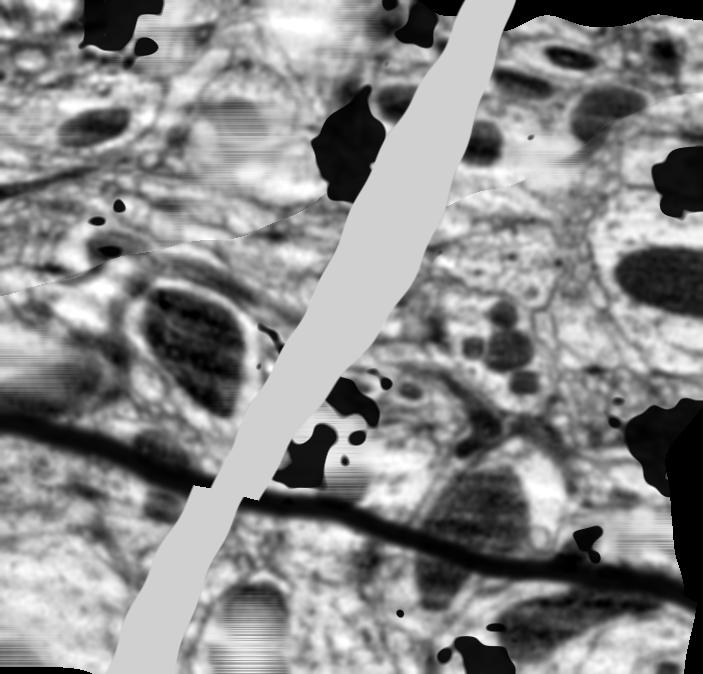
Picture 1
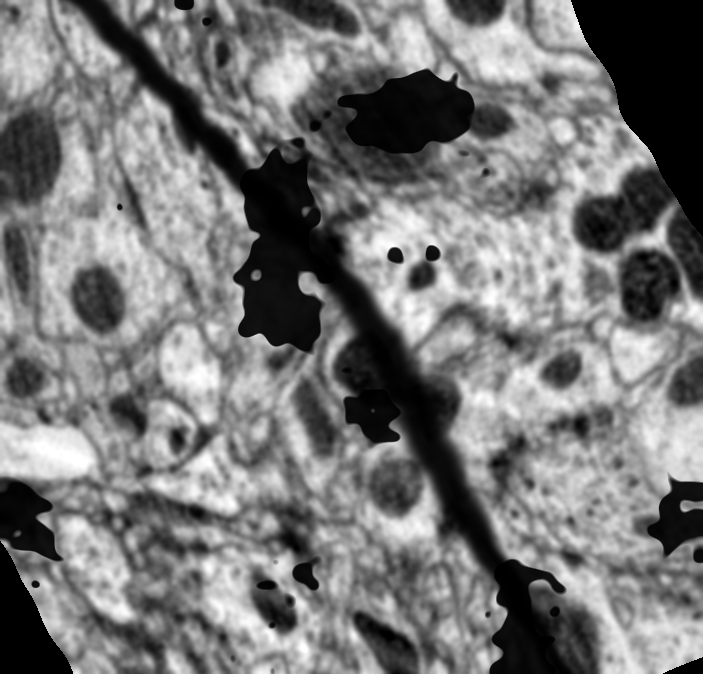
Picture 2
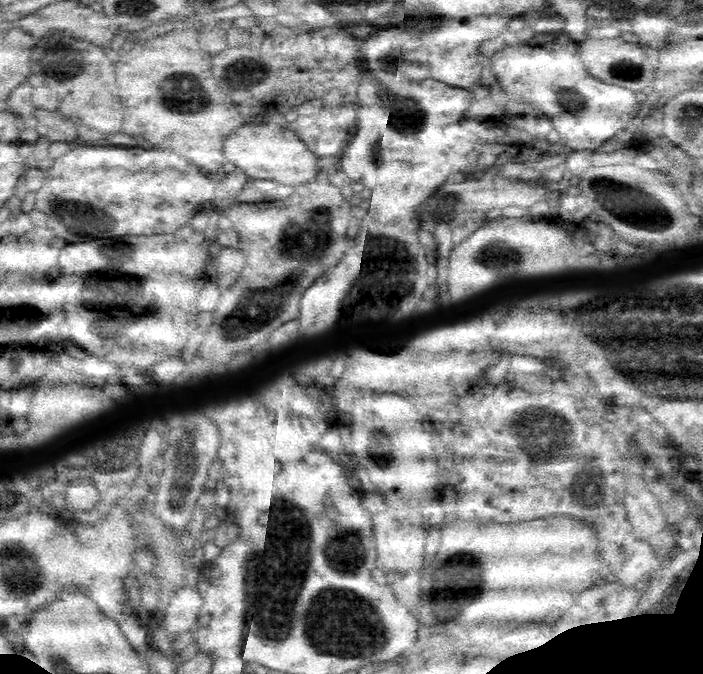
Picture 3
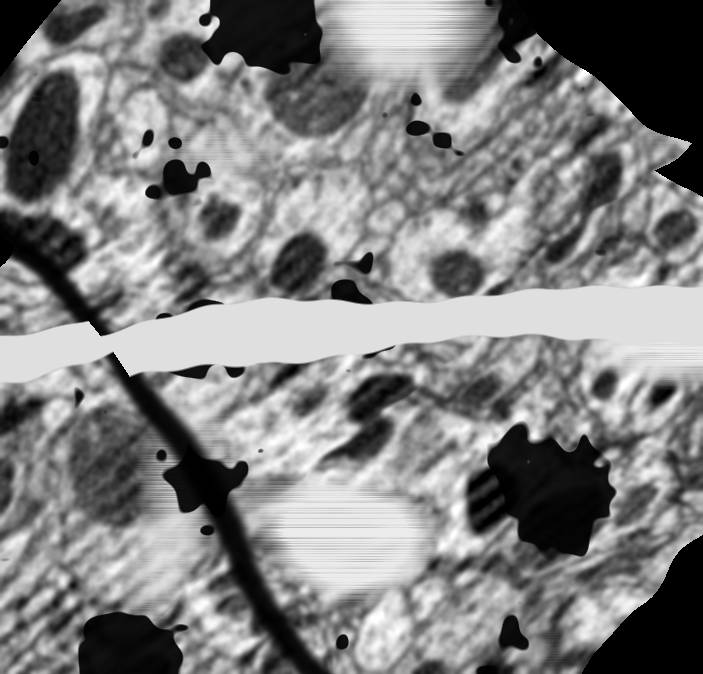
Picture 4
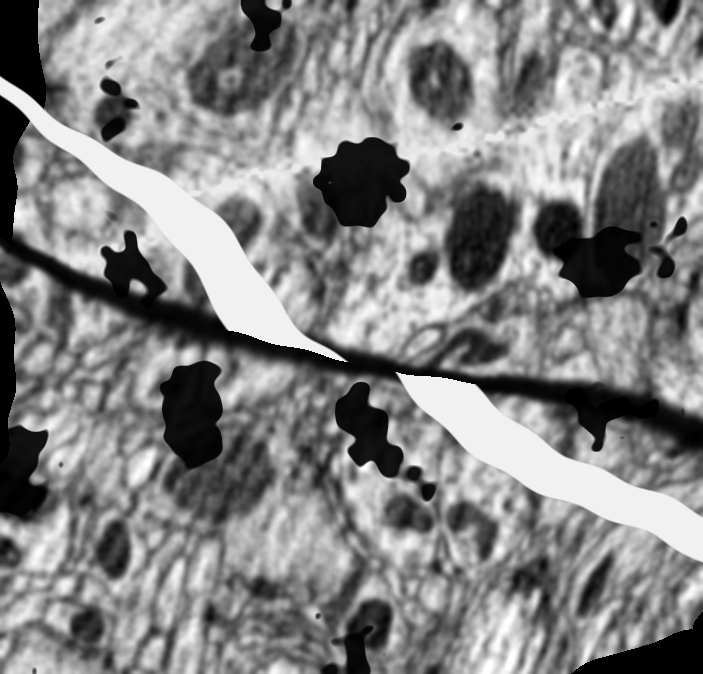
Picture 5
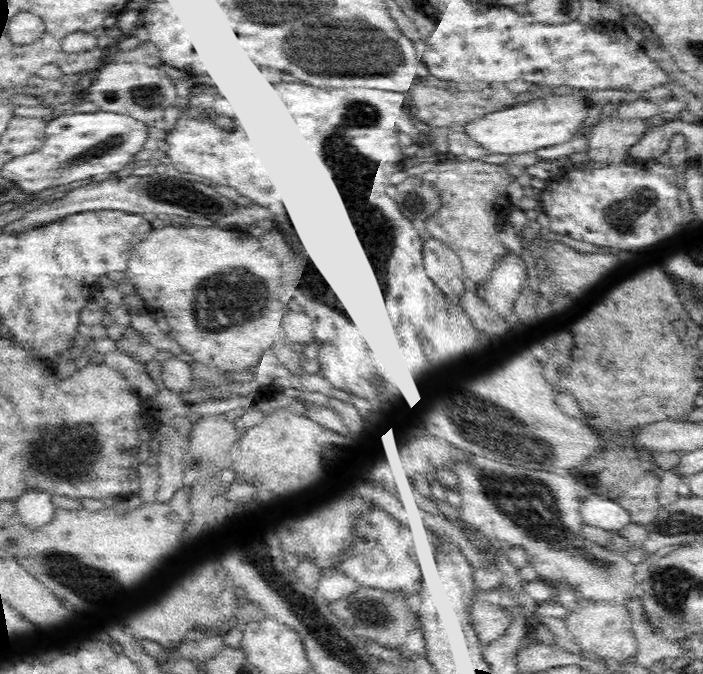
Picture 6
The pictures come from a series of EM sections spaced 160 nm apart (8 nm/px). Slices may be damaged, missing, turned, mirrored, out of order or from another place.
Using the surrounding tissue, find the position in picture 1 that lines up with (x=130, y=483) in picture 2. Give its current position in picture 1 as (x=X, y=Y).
(x=240, y=54)

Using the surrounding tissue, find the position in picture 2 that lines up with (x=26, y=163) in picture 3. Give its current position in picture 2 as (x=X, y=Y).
(x=122, y=74)

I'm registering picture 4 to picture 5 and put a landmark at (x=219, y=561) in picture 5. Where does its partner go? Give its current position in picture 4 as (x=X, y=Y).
(x=71, y=545)

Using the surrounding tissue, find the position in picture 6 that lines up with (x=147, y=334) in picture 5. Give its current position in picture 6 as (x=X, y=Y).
(x=473, y=527)

